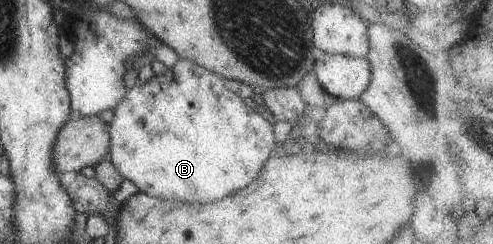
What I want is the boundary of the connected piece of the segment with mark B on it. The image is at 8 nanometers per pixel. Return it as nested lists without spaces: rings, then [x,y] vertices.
[[[180,58],[176,65],[154,75],[145,85],[137,80],[126,91],[109,125],[110,162],[121,180],[130,180],[146,196],[208,203],[244,189],[256,179],[277,144],[272,126],[254,107],[246,106],[241,97],[228,90],[221,75]]]

